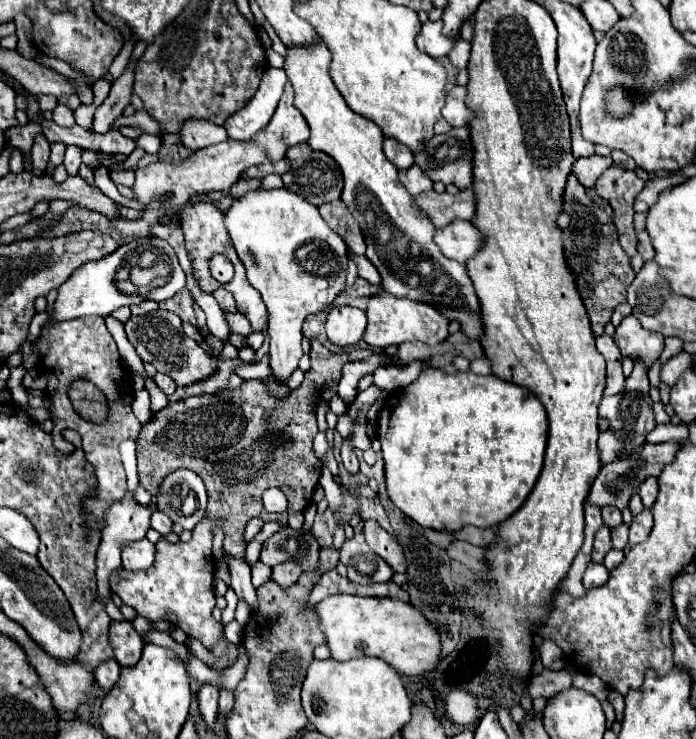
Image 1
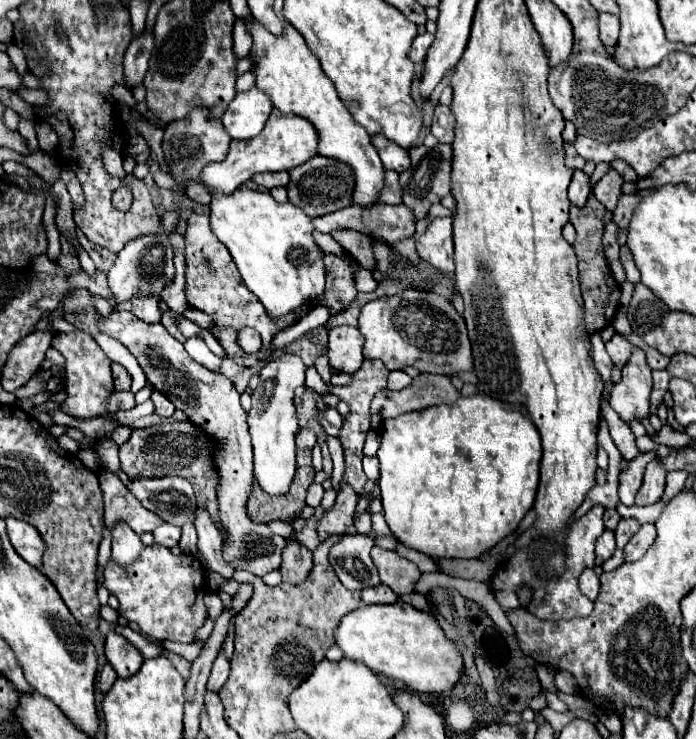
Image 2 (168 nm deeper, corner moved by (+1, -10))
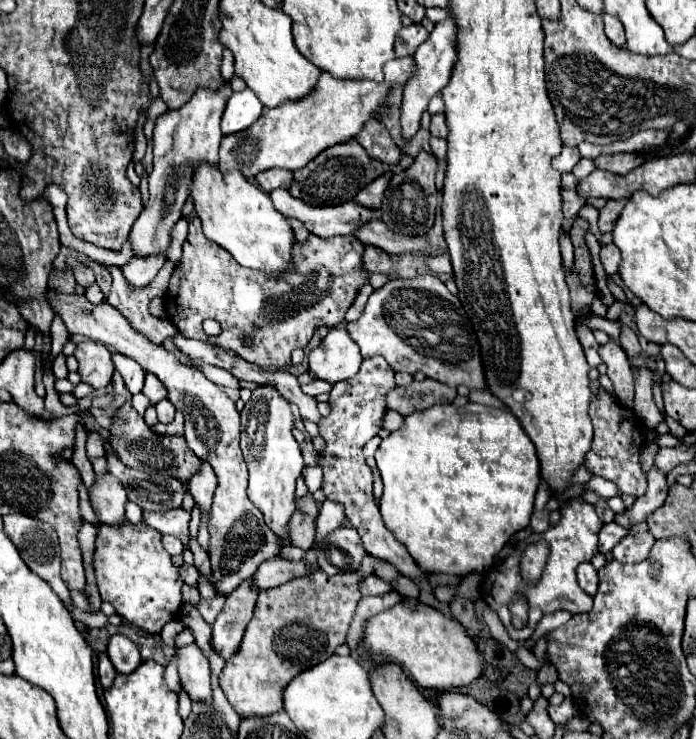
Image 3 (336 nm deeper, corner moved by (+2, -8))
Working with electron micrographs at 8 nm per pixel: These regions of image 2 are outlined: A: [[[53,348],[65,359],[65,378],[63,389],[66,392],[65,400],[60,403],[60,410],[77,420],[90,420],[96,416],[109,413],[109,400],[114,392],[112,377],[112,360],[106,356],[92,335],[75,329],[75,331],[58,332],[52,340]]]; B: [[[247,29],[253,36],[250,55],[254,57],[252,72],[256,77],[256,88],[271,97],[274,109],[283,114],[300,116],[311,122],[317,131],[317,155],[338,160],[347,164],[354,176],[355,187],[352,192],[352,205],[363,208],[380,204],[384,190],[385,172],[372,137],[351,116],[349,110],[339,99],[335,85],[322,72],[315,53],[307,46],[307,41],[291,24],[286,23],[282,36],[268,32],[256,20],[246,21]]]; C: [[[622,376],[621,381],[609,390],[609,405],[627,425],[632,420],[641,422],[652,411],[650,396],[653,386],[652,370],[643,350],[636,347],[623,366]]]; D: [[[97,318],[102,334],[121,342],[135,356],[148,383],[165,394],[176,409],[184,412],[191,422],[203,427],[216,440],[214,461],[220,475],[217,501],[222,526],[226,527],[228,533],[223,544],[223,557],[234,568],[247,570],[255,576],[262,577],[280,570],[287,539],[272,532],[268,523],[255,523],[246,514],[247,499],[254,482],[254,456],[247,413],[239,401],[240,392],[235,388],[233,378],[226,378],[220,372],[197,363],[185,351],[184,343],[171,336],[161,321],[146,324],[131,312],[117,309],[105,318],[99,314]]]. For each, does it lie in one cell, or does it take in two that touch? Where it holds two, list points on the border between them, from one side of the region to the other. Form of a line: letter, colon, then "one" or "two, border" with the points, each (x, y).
A: one
B: one
C: one
D: one

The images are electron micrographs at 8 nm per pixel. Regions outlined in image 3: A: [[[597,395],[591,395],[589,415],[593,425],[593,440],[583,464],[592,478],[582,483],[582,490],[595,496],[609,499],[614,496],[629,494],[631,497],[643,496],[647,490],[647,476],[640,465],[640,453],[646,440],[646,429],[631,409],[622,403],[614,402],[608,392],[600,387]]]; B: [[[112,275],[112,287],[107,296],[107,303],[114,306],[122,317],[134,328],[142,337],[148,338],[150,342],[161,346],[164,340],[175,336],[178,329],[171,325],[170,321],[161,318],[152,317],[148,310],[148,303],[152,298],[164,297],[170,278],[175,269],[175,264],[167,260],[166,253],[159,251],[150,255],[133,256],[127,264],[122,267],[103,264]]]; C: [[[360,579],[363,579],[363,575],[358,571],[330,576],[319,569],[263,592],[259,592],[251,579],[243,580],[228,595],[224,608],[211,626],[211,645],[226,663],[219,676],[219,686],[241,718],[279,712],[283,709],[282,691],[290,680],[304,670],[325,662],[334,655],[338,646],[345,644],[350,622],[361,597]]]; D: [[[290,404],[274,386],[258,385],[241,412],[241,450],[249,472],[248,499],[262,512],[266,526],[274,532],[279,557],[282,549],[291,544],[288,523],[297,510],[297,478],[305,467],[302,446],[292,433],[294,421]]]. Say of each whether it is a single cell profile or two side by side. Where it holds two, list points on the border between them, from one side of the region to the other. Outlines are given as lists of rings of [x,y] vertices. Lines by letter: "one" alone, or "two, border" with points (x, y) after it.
A: two, border (594, 475), (609, 480), (619, 494)
B: two, border (167, 260), (152, 281), (138, 287), (132, 286), (125, 279), (121, 274), (121, 267)
C: two, border (259, 592), (254, 602), (251, 617), (245, 626), (237, 648), (225, 661)
D: one

